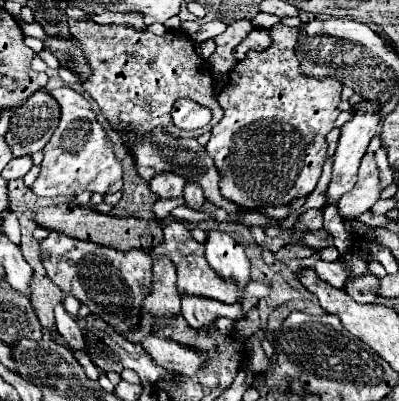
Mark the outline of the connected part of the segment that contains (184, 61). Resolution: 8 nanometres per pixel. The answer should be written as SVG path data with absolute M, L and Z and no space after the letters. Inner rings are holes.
M68 20L72 36L82 40L86 48L86 60L90 60L92 76L90 84L84 84L84 90L98 102L102 114L112 124L118 120L122 128L134 128L136 132L146 132L146 128L166 128L172 136L198 138L204 132L210 132L222 118L218 102L212 98L214 80L208 62L196 54L194 44L188 34L170 30L166 36L156 36L148 30L134 30L126 26L100 26L94 22ZM180 98L194 100L206 106L212 112L208 126L198 130L180 130L174 126L170 110L172 104Z

